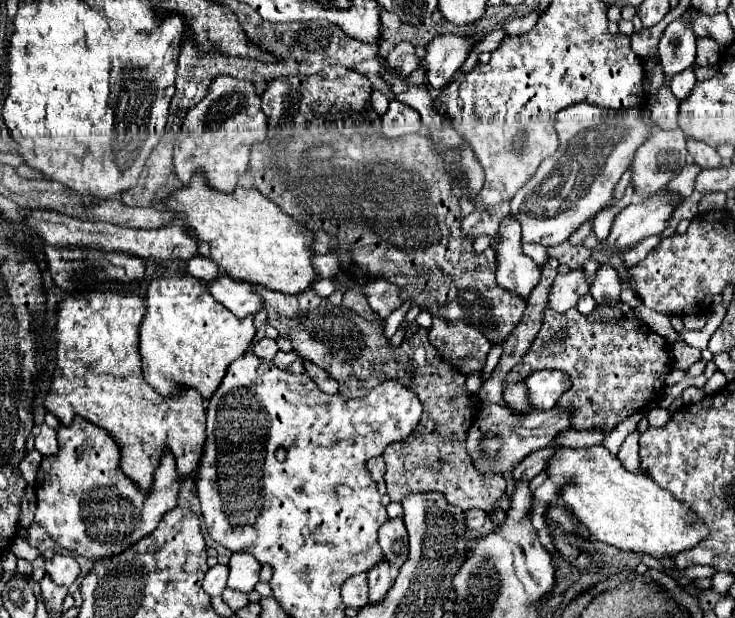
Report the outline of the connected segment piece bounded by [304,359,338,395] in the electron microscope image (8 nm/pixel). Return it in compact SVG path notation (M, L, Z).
M304 359L304 369L306 369L308 377L312 377L314 383L320 387L320 391L330 393L330 395L336 395L336 393L338 393L338 383L336 383L324 369L318 369L318 367L308 361L308 359Z

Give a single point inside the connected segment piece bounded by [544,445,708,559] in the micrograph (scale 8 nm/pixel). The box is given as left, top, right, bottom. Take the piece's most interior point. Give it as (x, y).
(628, 511)

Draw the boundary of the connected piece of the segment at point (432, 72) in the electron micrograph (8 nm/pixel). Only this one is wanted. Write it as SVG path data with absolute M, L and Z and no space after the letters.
M440 35L434 41L430 41L426 45L426 55L422 57L422 65L420 65L426 71L426 83L434 89L442 89L444 85L448 85L448 81L466 61L470 47L472 47L472 41L468 41L466 37L458 37L458 35Z

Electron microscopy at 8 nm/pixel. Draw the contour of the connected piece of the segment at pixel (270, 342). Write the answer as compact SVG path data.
M264 337L264 339L260 339L260 341L252 347L252 351L254 351L256 357L260 357L260 359L264 359L264 361L272 361L274 355L276 355L276 351L278 351L278 345L276 345L274 339Z

